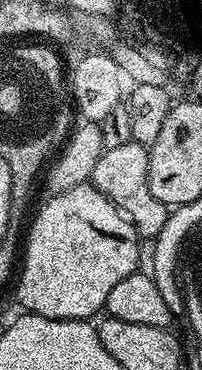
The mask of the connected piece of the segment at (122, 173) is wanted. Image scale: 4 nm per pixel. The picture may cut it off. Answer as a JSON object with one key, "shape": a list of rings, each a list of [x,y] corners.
{"shape":[[[132,138],[127,144],[106,149],[92,172],[90,183],[101,194],[105,194],[119,208],[119,211],[135,225],[135,231],[143,238],[158,236],[169,215],[168,205],[154,196],[150,188],[152,153],[148,145]]]}

